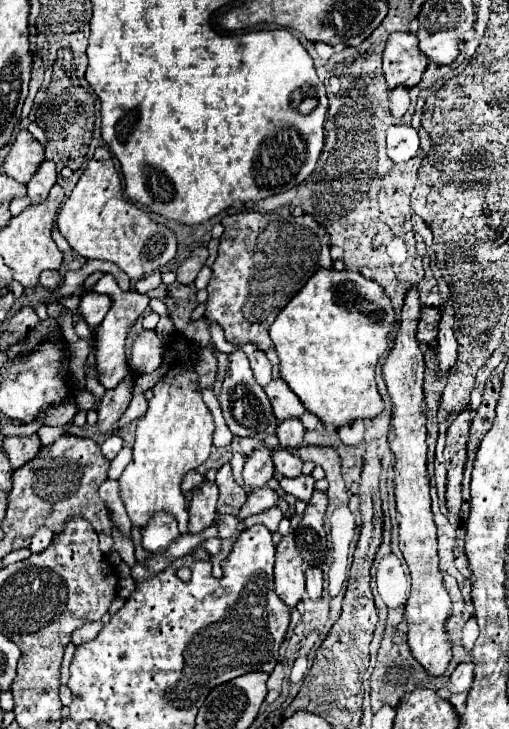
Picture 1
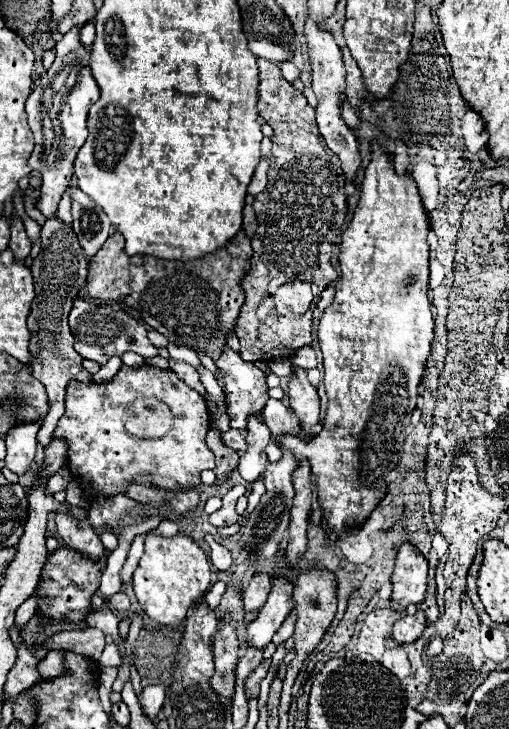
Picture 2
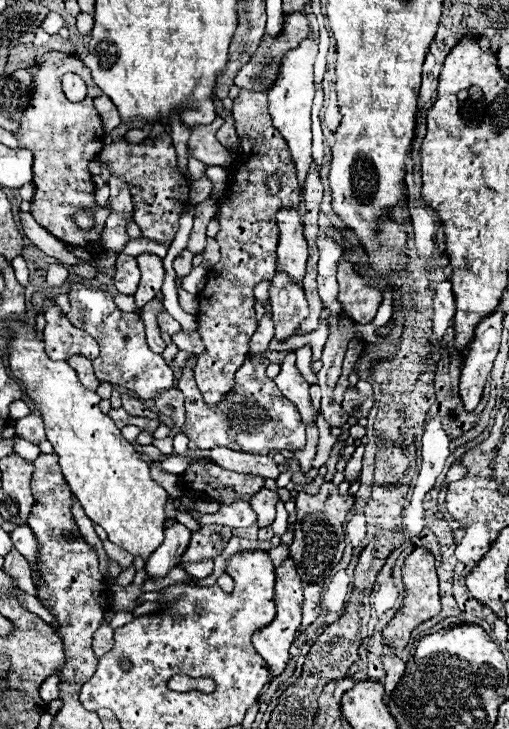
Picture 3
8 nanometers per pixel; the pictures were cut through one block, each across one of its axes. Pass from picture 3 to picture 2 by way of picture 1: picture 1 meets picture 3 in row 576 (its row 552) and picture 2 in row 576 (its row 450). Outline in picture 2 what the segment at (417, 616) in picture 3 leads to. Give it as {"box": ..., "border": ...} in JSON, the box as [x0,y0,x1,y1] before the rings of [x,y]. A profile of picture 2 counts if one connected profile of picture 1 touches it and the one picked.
{"box":[390,544,428,612],"border":[[[402,544],[392,574],[394,584],[394,592],[390,598],[392,610],[402,612],[410,604],[424,602],[426,572],[428,572],[428,560],[420,554],[420,550],[412,544]]]}

